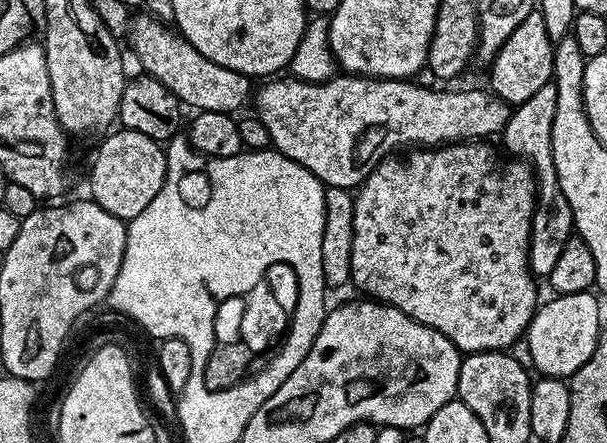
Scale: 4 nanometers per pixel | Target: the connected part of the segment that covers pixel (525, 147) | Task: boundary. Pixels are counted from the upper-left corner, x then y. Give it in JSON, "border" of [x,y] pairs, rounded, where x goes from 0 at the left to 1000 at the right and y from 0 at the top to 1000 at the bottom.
{"border":[[[908,187],[890,196],[876,223],[863,223],[845,248],[837,278],[824,302],[834,316],[835,348],[852,350],[876,375],[886,411],[886,458],[880,467],[876,521],[873,524],[873,614],[881,628],[904,628],[909,603],[929,569],[929,549],[947,533],[942,467],[923,431],[923,404],[916,404],[916,368],[909,359],[909,266],[916,260],[916,196]]]}

